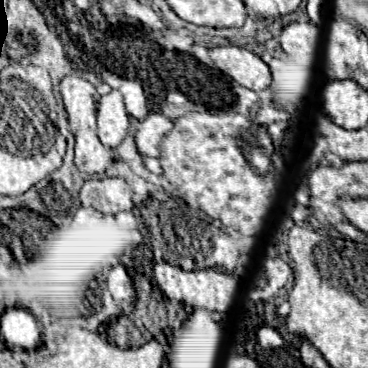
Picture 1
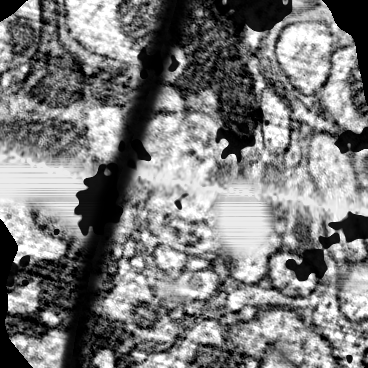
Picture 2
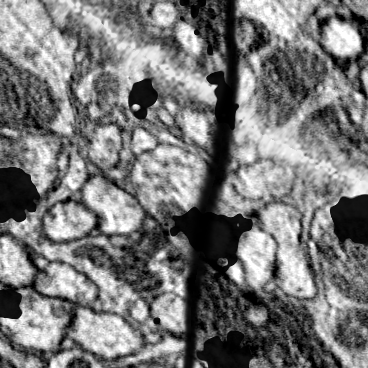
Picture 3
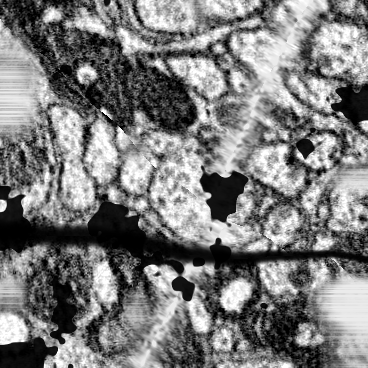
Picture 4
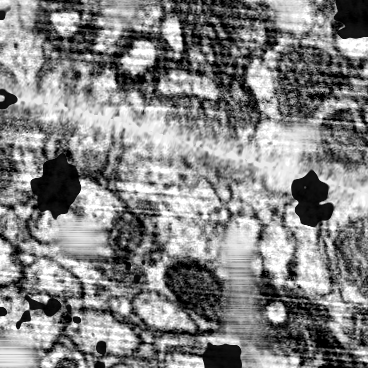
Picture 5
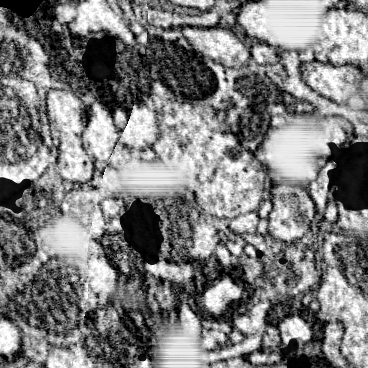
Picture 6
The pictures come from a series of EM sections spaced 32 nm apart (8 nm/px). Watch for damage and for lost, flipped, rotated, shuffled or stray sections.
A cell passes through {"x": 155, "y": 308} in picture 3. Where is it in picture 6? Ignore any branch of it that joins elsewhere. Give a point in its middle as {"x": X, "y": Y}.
{"x": 220, "y": 45}

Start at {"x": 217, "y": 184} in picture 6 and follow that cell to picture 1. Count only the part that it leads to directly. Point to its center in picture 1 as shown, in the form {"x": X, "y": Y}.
{"x": 212, "y": 159}

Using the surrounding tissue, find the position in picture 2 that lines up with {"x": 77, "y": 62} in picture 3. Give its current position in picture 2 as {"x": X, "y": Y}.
{"x": 146, "y": 356}

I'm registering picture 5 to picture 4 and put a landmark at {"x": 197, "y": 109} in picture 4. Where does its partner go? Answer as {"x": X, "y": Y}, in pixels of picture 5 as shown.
{"x": 165, "y": 282}

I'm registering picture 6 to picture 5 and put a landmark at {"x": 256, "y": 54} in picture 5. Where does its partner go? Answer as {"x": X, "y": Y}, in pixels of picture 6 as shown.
{"x": 104, "y": 301}

